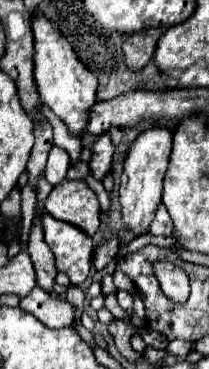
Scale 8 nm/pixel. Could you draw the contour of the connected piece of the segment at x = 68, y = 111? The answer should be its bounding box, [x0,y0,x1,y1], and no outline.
[32,17,98,137]

